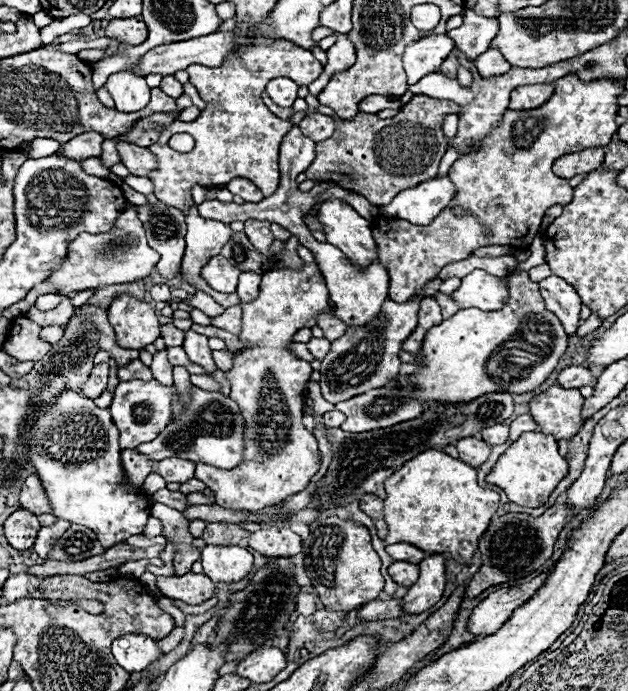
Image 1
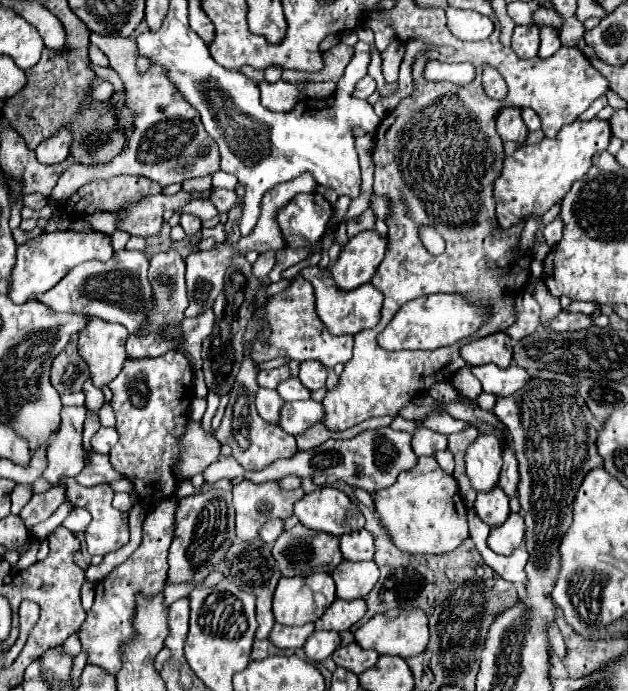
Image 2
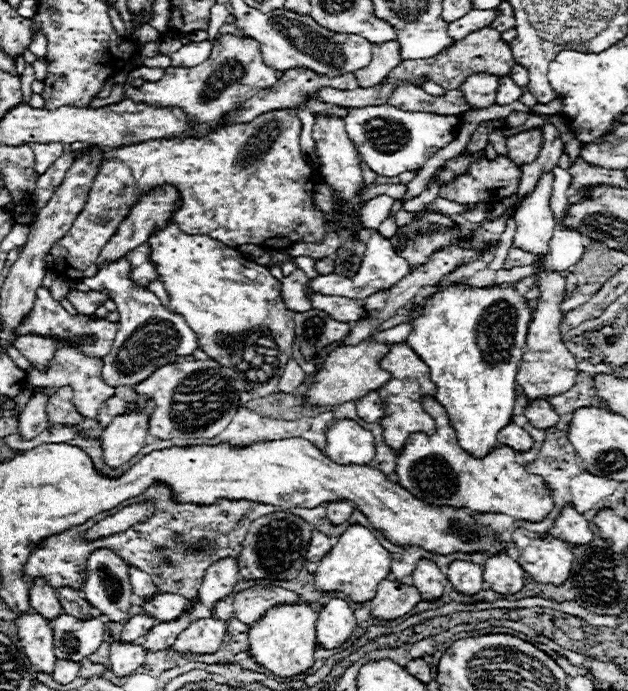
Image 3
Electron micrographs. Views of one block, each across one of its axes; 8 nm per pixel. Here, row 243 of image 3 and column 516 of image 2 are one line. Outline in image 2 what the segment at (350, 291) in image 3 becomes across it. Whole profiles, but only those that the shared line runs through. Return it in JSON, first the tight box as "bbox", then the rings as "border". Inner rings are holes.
{"bbox":[470,364,528,396],"border":[[[494,364],[470,366],[470,370],[482,384],[484,392],[492,392],[498,396],[510,396],[520,390],[528,380],[528,372],[524,368],[510,365],[508,368],[498,368]]]}

